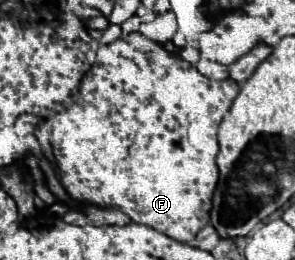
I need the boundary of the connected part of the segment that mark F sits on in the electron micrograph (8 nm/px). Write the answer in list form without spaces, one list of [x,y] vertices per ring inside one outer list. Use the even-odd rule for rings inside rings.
[[[130,34],[130,36],[122,36],[118,40],[114,40],[112,44],[100,46],[98,48],[98,60],[96,64],[88,70],[88,74],[84,76],[72,104],[60,112],[56,116],[56,124],[52,130],[52,146],[54,146],[54,156],[62,174],[62,184],[66,188],[66,192],[80,204],[94,204],[94,206],[114,206],[120,208],[130,220],[150,226],[178,242],[192,242],[196,232],[200,228],[204,228],[210,222],[210,208],[212,208],[212,192],[216,188],[218,182],[218,166],[216,166],[216,148],[218,148],[218,140],[216,140],[216,130],[218,124],[222,120],[222,116],[228,112],[232,100],[236,98],[240,86],[234,80],[210,80],[206,76],[202,76],[194,64],[182,60],[180,56],[172,56],[168,54],[160,44],[148,40],[142,34]]]

